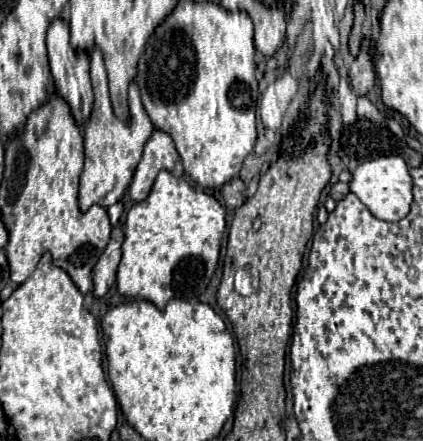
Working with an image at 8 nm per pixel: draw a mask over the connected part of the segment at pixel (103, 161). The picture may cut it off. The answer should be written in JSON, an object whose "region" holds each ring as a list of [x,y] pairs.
{"region":[[[90,51],[90,75],[92,75],[92,87],[94,87],[94,109],[90,115],[90,121],[83,126],[84,132],[84,171],[80,177],[80,211],[86,213],[92,205],[100,205],[108,209],[110,205],[122,201],[124,193],[130,187],[132,175],[138,167],[138,161],[142,157],[144,145],[150,139],[154,125],[142,105],[138,85],[130,85],[130,113],[132,121],[124,123],[118,119],[112,111],[110,97],[108,97],[108,79],[104,58],[101,51]]]}

